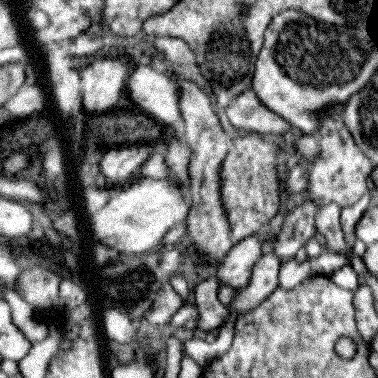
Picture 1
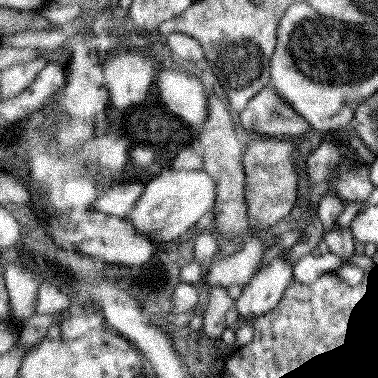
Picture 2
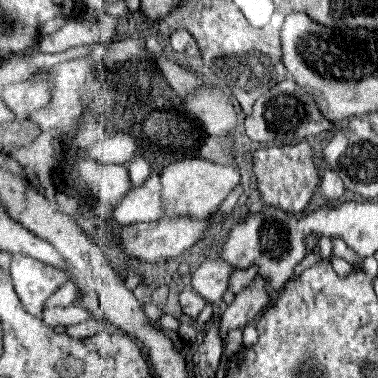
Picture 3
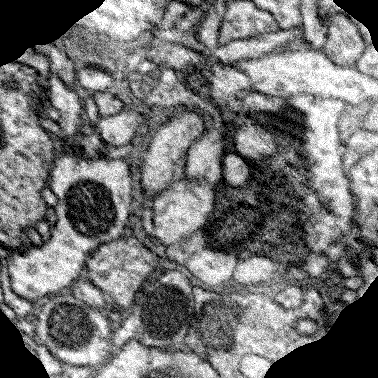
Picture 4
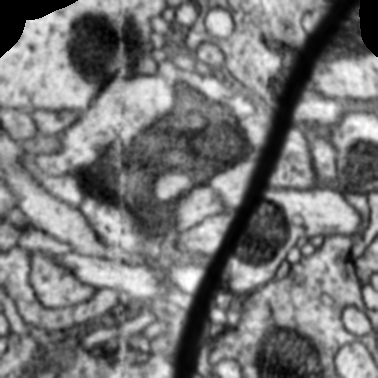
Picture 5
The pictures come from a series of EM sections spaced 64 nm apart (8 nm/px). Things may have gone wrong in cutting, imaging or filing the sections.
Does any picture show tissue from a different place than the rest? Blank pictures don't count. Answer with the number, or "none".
none

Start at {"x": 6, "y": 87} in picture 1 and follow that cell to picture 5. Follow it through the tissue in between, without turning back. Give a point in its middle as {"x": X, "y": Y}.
{"x": 19, "y": 124}

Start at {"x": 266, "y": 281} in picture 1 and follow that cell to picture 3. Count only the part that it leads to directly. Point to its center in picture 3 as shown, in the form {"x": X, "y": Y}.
{"x": 253, "y": 299}

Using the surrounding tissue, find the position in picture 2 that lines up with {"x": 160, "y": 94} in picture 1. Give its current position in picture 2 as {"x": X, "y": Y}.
{"x": 177, "y": 90}

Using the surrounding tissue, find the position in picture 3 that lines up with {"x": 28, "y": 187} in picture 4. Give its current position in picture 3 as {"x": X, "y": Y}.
{"x": 309, "y": 297}

